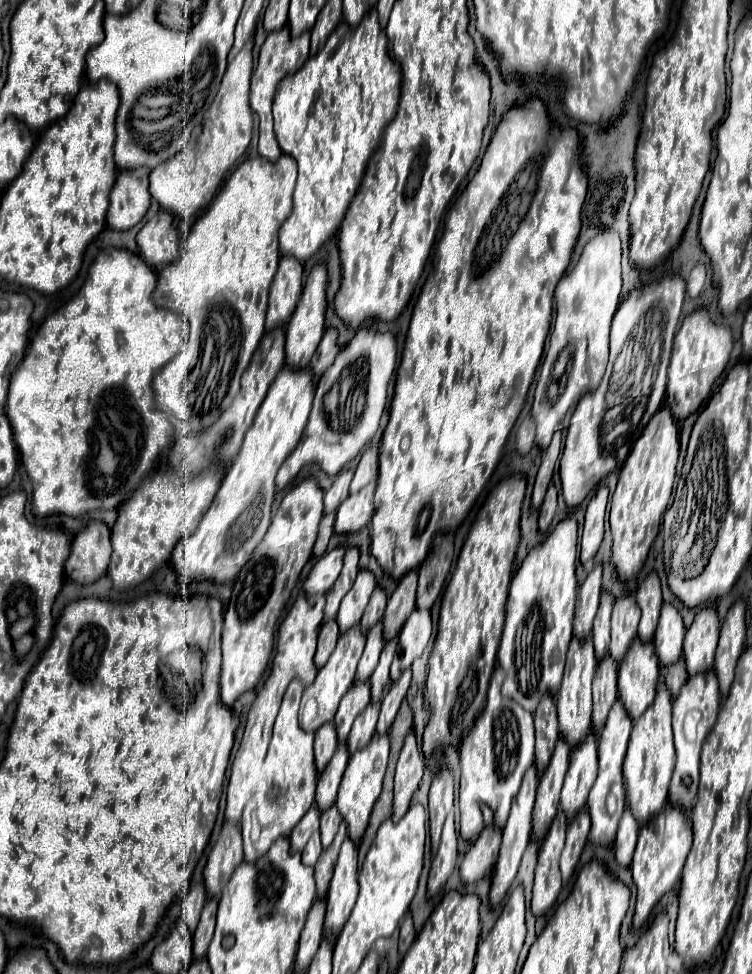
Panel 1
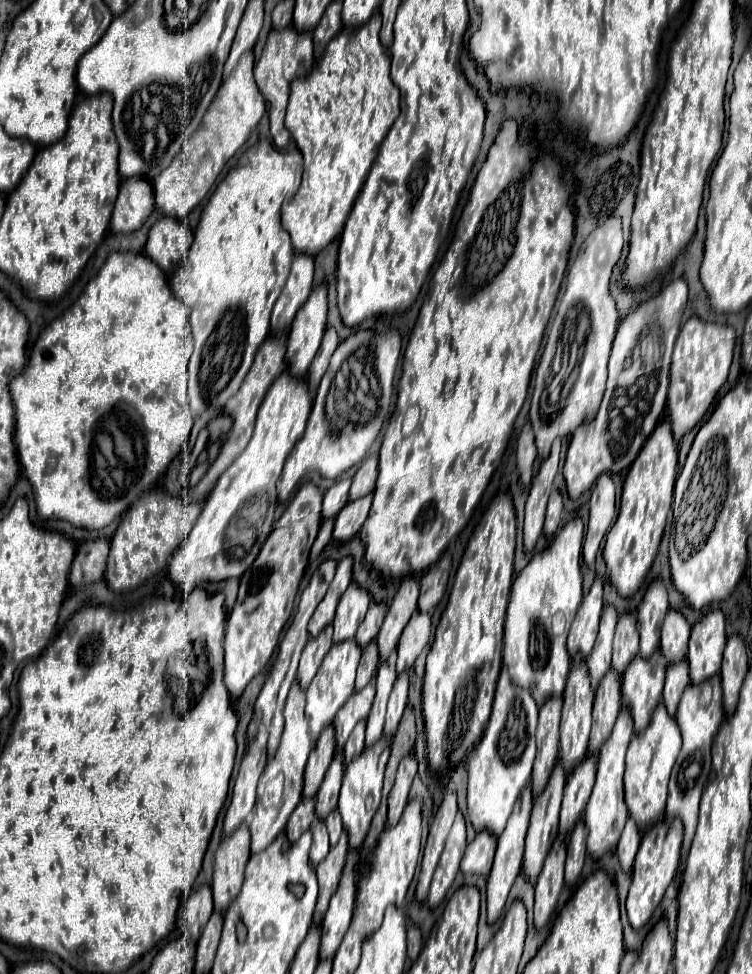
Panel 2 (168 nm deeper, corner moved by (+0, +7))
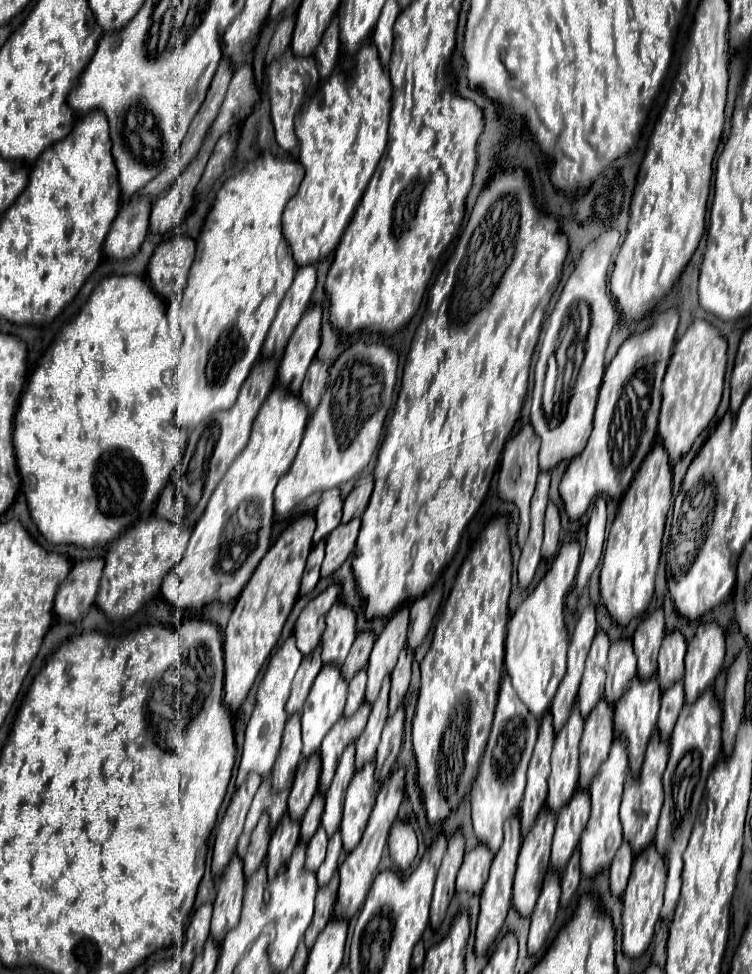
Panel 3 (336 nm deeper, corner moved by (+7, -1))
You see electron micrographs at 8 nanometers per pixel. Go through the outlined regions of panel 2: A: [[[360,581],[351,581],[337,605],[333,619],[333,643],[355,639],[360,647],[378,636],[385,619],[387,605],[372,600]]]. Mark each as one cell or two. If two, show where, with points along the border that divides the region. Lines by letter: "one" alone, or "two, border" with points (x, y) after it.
A: two, border (372, 600), (357, 626), (355, 638)

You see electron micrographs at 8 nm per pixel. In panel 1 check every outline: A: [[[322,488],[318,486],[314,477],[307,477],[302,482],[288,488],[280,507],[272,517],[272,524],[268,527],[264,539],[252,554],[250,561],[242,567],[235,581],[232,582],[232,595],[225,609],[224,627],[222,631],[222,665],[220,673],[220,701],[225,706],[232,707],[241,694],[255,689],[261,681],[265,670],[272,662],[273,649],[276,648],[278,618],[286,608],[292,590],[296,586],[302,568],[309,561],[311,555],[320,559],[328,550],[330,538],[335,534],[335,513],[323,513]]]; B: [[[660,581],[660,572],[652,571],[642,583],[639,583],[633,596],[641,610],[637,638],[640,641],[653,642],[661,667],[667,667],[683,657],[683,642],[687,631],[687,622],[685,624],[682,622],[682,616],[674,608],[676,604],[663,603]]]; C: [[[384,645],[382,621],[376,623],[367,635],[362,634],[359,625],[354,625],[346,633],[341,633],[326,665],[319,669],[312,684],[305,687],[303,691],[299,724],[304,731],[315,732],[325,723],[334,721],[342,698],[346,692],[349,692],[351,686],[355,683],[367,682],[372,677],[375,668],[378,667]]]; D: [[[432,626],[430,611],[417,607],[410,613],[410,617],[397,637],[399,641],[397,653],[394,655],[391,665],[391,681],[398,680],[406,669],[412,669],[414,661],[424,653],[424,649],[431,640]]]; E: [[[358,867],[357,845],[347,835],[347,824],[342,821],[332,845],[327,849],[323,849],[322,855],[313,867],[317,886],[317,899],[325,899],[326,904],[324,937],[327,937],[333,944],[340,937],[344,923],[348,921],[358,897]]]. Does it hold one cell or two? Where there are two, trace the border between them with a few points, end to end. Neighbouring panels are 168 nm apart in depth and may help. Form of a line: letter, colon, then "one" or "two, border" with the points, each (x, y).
A: two, border (324, 514), (318, 524), (316, 539), (312, 546), (313, 554)
B: two, border (663, 603), (652, 638), (653, 641)
C: two, border (367, 635), (355, 670), (355, 682)
D: one
E: two, border (348, 836), (341, 843), (325, 898)

